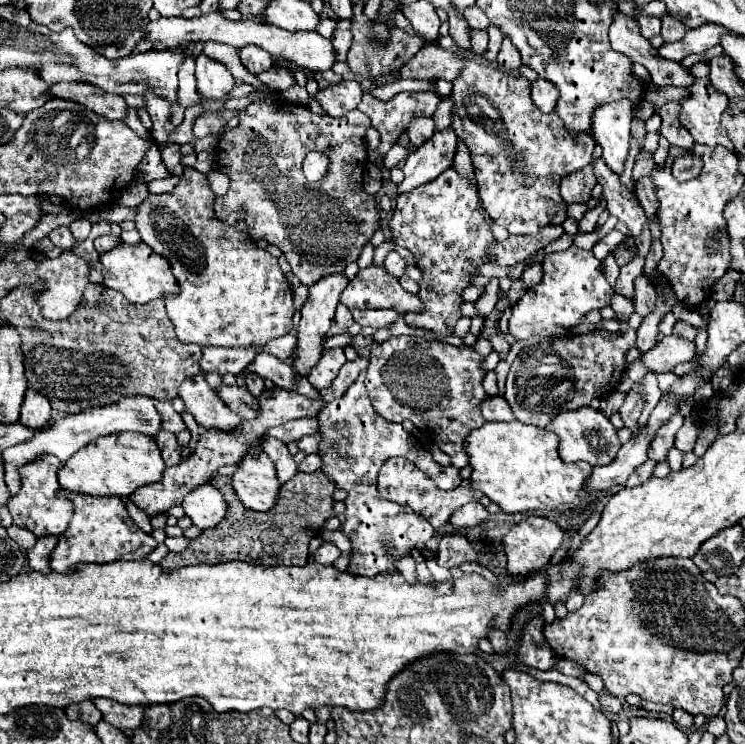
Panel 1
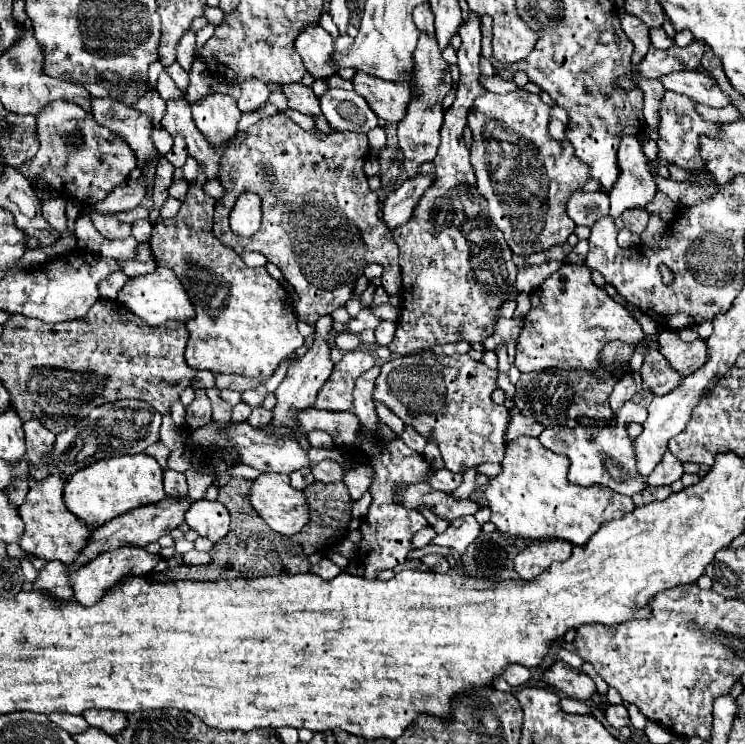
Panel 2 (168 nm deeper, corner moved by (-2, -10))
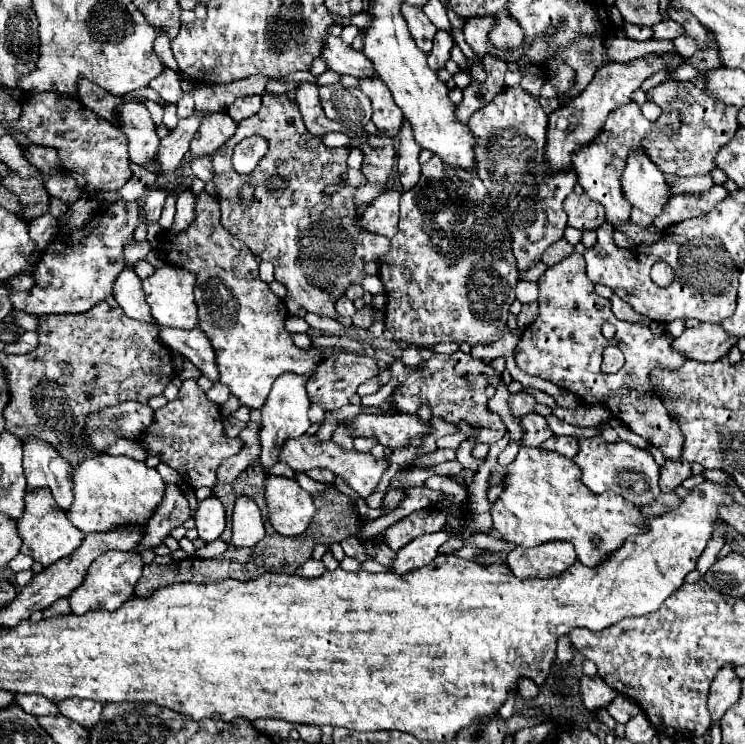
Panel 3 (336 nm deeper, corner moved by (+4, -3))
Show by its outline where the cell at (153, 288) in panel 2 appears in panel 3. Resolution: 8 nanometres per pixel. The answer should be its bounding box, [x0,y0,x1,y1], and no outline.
[143,265,199,329]

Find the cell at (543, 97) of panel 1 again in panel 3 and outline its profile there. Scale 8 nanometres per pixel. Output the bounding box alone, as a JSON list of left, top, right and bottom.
[545,53,685,173]

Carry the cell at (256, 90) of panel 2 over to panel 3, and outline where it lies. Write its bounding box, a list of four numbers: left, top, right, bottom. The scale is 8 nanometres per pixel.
[229,95,261,123]

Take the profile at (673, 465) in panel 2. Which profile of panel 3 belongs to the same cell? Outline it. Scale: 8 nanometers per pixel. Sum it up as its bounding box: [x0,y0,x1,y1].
[659,461,691,493]

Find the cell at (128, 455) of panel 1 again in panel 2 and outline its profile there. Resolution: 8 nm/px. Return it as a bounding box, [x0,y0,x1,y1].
[63,452,163,528]

